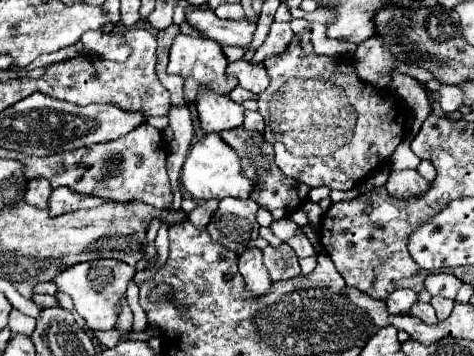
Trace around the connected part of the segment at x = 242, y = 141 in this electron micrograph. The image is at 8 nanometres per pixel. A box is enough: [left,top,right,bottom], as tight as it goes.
[221,127,309,219]

